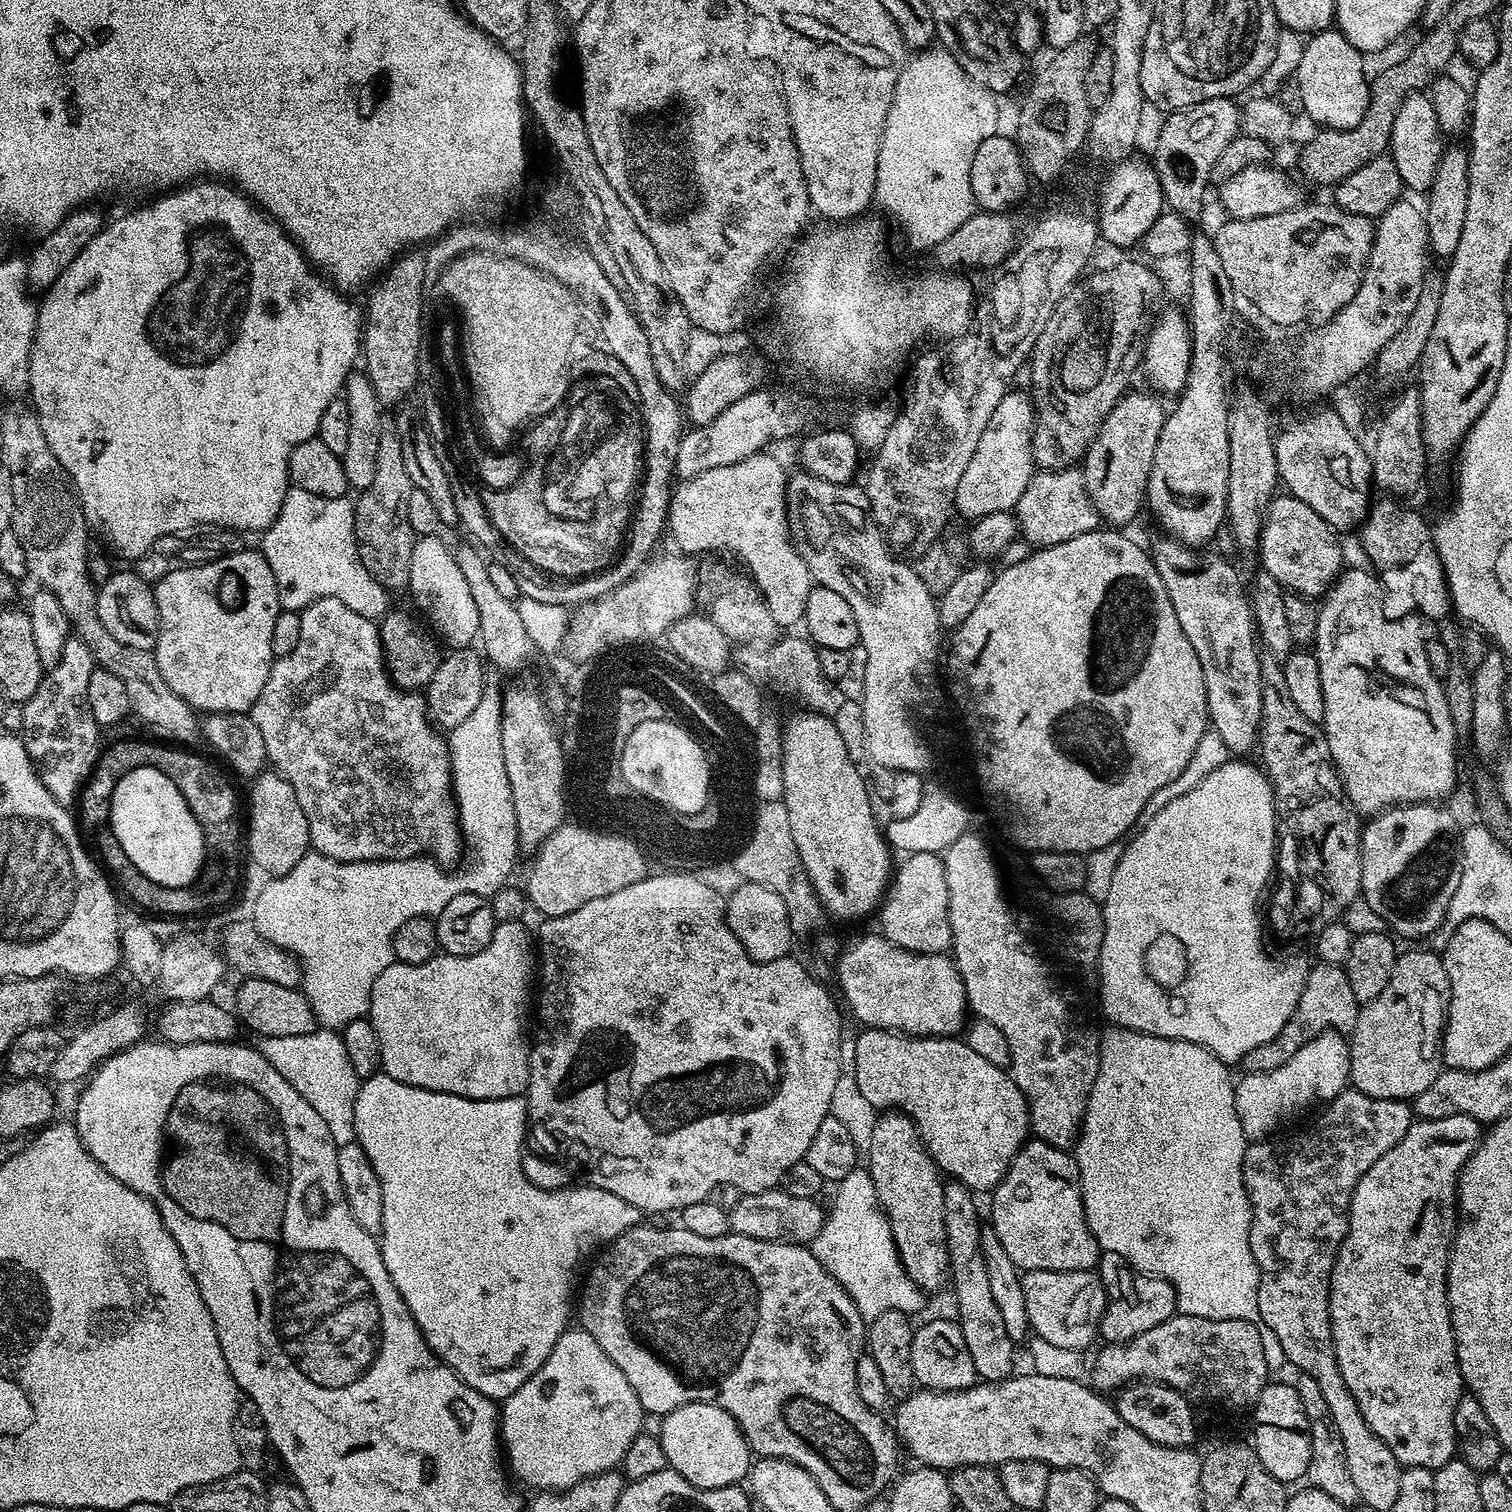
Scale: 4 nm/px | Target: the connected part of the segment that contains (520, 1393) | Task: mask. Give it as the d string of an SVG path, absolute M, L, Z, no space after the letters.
M579 1326L561 1334L558 1342L554 1342L554 1350L550 1350L550 1358L546 1358L540 1369L503 1401L498 1415L507 1467L522 1483L536 1488L532 1490L573 1488L591 1476L613 1471L626 1450L630 1450L630 1442L640 1435L640 1423L646 1420L644 1407L638 1402L638 1394L634 1394L634 1386L626 1382L626 1374L606 1358L606 1350Z

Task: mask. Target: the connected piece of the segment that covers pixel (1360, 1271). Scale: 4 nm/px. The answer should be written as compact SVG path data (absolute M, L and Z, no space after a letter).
M1451 1116L1437 1120L1417 1119L1413 1122L1401 1140L1393 1148L1386 1150L1386 1154L1382 1154L1382 1158L1378 1158L1378 1162L1374 1162L1374 1166L1366 1170L1366 1174L1362 1174L1348 1207L1348 1233L1344 1241L1340 1243L1340 1249L1336 1251L1336 1261L1330 1274L1328 1297L1330 1298L1332 1341L1338 1370L1342 1374L1342 1382L1346 1382L1350 1394L1354 1396L1354 1402L1358 1404L1358 1410L1362 1412L1366 1426L1370 1426L1370 1430L1374 1430L1374 1434L1378 1434L1378 1438L1382 1438L1382 1442L1390 1446L1394 1458L1398 1458L1398 1462L1404 1468L1422 1466L1435 1470L1457 1455L1454 1410L1458 1406L1460 1397L1465 1395L1466 1389L1458 1366L1452 1315L1448 1309L1448 1253L1450 1241L1454 1235L1454 1225L1458 1220L1456 1182L1460 1179L1460 1172L1464 1169L1464 1165L1471 1161L1474 1150L1480 1147L1481 1139L1481 1121L1469 1116Z

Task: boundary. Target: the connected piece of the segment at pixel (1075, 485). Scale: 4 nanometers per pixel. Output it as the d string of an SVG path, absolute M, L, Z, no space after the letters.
M1076 466L1037 471L1033 475L1031 482L1026 486L1022 498L1018 498L1014 515L1019 535L1036 548L1049 548L1058 542L1066 542L1070 538L1078 538L1078 534L1092 532L1101 523L1100 515L1096 513L1096 508L1093 506L1084 485L1084 473Z

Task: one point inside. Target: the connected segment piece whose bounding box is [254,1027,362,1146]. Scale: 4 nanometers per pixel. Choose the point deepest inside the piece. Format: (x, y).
(316, 1064)

